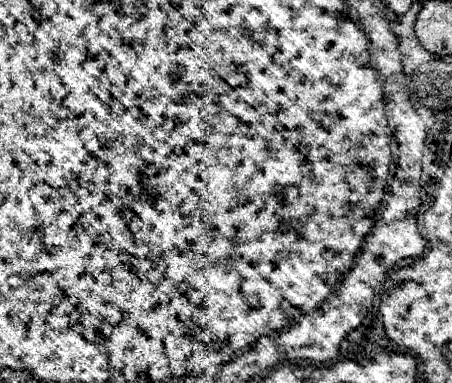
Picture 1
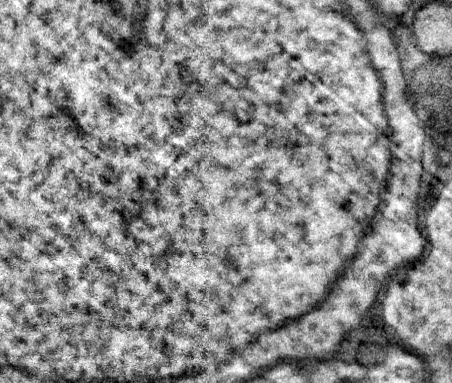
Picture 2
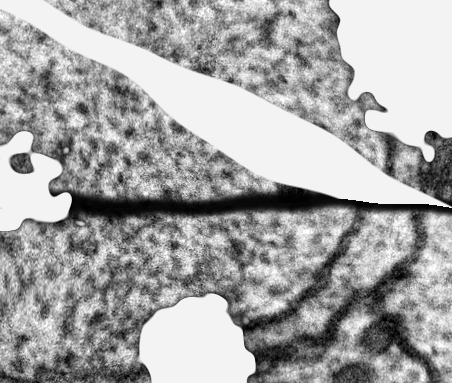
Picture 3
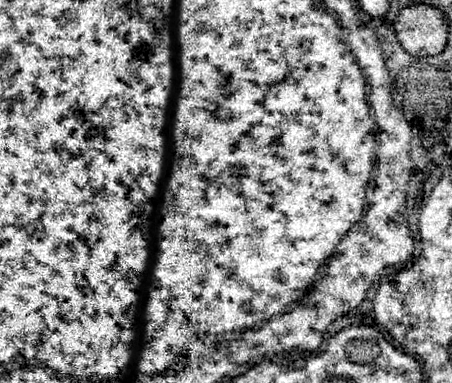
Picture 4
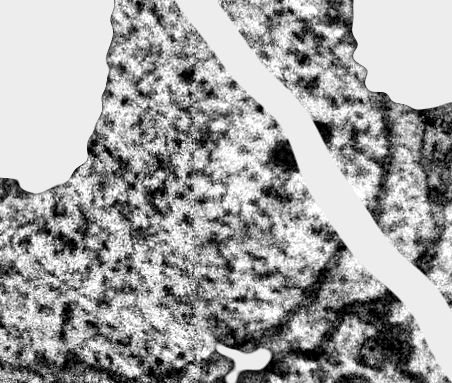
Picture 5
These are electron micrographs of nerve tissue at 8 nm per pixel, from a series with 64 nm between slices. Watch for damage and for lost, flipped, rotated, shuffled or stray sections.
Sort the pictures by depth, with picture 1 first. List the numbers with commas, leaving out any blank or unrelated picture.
1, 2, 4, 3, 5

